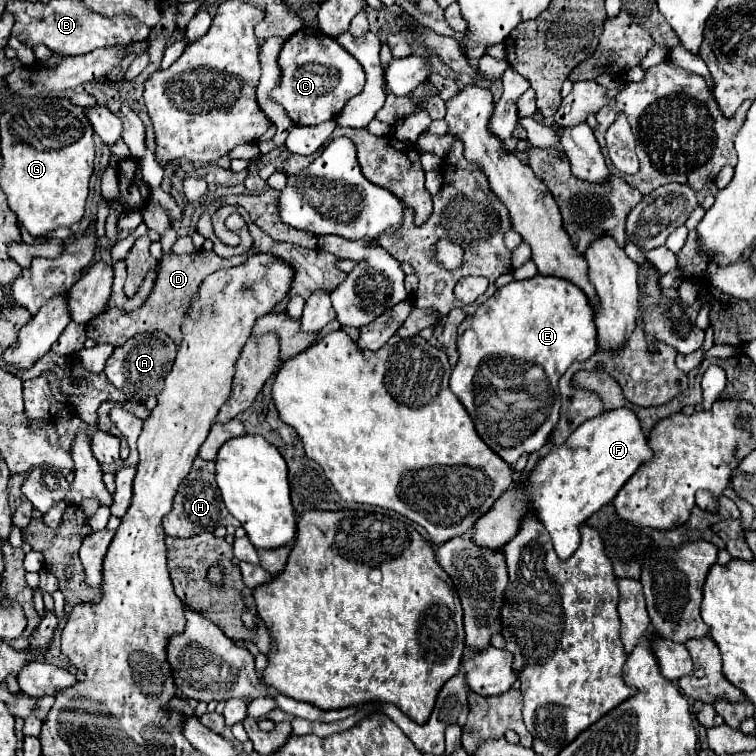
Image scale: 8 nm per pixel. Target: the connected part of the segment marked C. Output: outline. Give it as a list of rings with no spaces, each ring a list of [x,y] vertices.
[[[303,27],[293,33],[279,53],[283,77],[271,97],[279,101],[295,125],[319,125],[339,115],[345,103],[363,91],[365,71],[351,53],[319,29]]]

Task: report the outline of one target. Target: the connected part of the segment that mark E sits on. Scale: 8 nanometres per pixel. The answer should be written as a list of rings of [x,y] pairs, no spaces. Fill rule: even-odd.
[[[543,275],[511,281],[459,325],[459,361],[453,367],[449,385],[471,415],[481,439],[509,465],[515,465],[523,453],[539,451],[545,445],[551,429],[559,421],[561,395],[557,381],[575,361],[587,361],[595,353],[595,347],[597,327],[593,329],[593,309],[577,285]],[[493,375],[499,379],[495,385],[491,383]]]

